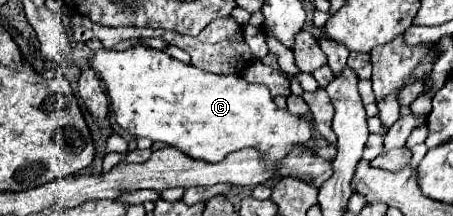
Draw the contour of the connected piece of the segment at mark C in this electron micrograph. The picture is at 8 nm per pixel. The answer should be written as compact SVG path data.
M131 47L125 51L99 49L89 57L111 99L117 123L135 137L167 143L189 157L211 163L243 147L255 147L269 161L285 157L297 143L307 143L311 123L277 109L267 87L251 85L241 75L217 75L185 65L161 49Z

